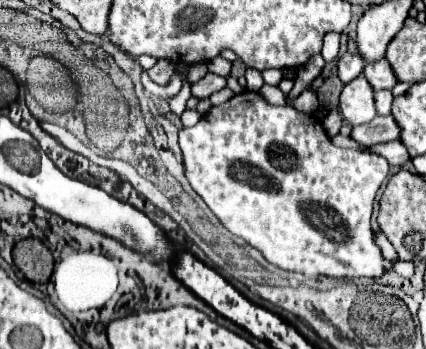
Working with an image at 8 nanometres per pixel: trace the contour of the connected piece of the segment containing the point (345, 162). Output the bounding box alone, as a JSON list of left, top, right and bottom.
[178,90,390,278]

